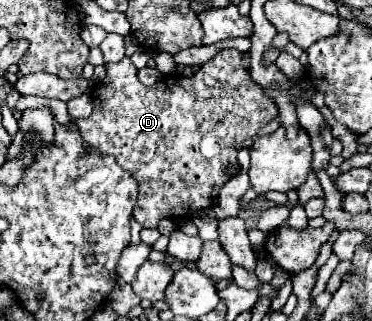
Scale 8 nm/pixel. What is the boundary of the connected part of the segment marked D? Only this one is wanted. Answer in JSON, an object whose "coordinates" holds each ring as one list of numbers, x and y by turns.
{"coordinates":[[221,49,213,59,209,59,205,65,201,65,201,69,199,69,197,73,193,73,191,77,183,77,183,75,177,75,177,77,161,77,153,87,145,87,145,85,137,79,137,67,131,63,129,57,125,57,125,59,119,61,119,63,109,63,109,65,107,65,107,77,105,77,99,85,95,85,95,91,93,91,91,99,93,99,93,115,91,115,89,119,77,119,75,123,77,123,77,127,79,127,81,135,83,135,83,139,85,139,89,145,93,145,93,147,95,147,99,153,103,153,103,155,113,155,113,157,117,159,117,163,119,163,123,169,131,171,131,173,135,175,135,179,139,181,139,197,137,197,135,209,133,209,133,217,135,217,135,221,139,221,143,227,157,227,157,223,159,223,161,219,169,217,169,215,171,215,171,217,183,217,183,219,185,219,185,217,191,217,193,213,201,211,201,209,207,209,209,203,213,205,213,203,217,201,217,195,219,195,223,183,229,179,229,177,225,175,225,167,227,167,227,165,237,165,237,151,241,149,241,143,243,143,247,137,257,135,257,131,259,131,263,125,267,125,271,119,277,117,277,107,273,105,271,99,267,99,267,97,263,95,261,87,255,85,255,81,249,79,247,71,245,71,243,65,241,65,241,51,237,51,237,49]]}

